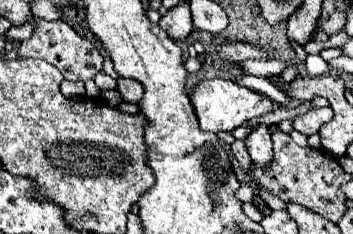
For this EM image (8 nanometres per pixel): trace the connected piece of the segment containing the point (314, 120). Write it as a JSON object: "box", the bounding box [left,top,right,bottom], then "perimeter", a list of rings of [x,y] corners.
{"box":[293,106,333,136],"perimeter":[[[327,106],[327,108],[311,108],[307,114],[303,116],[297,116],[293,120],[293,128],[305,136],[311,136],[311,134],[317,134],[319,128],[329,122],[333,118],[333,110]]]}

